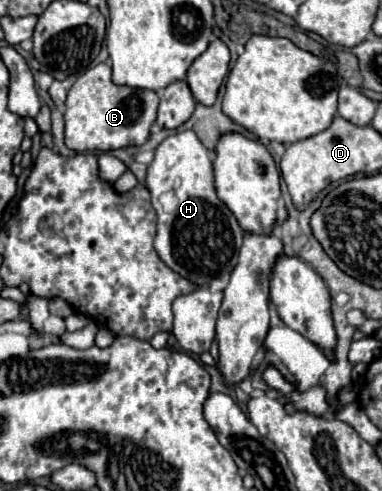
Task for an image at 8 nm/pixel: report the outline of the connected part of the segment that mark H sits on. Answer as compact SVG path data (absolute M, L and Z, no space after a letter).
M193 131L175 133L155 149L145 187L157 211L155 249L169 269L199 287L235 269L243 231L229 207L215 193L209 151Z

